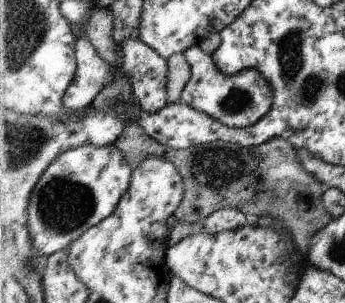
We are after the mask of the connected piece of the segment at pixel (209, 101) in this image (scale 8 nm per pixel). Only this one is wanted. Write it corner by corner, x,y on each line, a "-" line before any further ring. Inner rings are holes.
200,44
192,46
185,53
193,70
192,80
186,86
182,97
182,101
187,105
210,114
215,122
237,129
258,123
271,110
275,100
275,90
258,69
248,68
236,76
228,76
216,64
215,57
206,52

